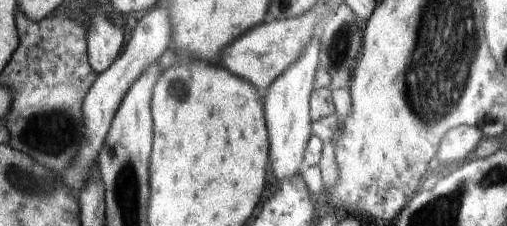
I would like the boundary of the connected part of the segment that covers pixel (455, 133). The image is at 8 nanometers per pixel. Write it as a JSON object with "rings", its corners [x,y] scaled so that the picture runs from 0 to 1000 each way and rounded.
{"rings":[[[911,549],[892,566],[866,633],[858,708],[884,726],[911,712],[937,668],[953,606],[949,558]]]}

